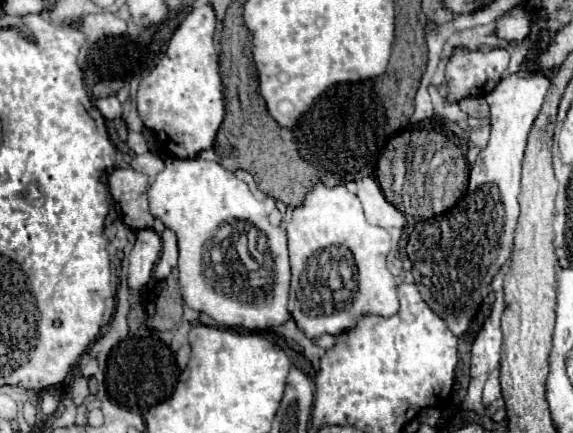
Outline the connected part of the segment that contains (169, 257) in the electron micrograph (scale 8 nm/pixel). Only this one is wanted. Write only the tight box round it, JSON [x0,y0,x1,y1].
[154,229,178,279]

